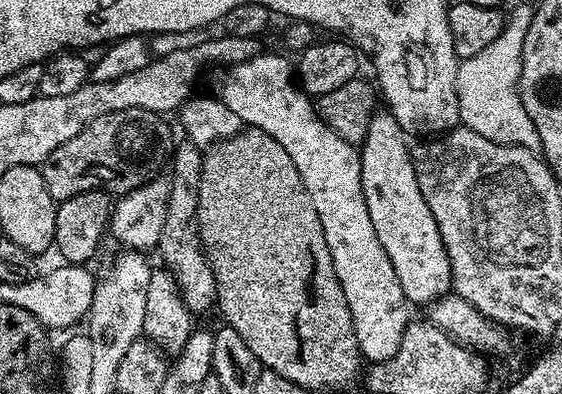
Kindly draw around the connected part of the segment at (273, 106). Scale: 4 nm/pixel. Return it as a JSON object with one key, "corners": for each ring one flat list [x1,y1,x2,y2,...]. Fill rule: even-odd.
{"corners":[[257,53,252,59,231,64,225,71,228,72,220,79,220,100,230,105,233,113,238,113,241,124,257,127,262,133,270,133,270,137,274,137,274,141,278,141,278,145,290,153,294,165,298,165,302,185,306,185,310,201,314,201,314,209,318,209,318,221,322,221,322,233,326,233,326,245,330,245,330,257,334,261,334,273,338,273,338,285,342,285,342,293,346,293,346,305,350,305,350,317,354,321,360,354,369,364,385,363,394,357,394,353,398,353,398,345,402,345,402,333,410,322,410,304,406,293,402,293,402,285,398,285,398,273,394,273,394,265,390,265,390,257,386,257,382,241,378,241,374,233,370,209,366,209,359,150,338,137,334,129,321,121,315,102,304,92,294,74,293,64,287,63,282,56]]}

